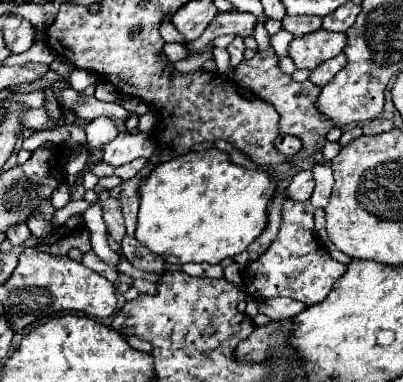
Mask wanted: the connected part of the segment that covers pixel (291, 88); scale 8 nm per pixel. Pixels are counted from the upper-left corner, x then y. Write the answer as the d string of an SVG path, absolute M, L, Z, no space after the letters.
M267 48L263 52L257 52L255 58L241 62L233 70L233 76L241 88L247 88L255 96L261 96L261 100L273 104L273 108L279 112L279 130L293 132L295 136L299 136L303 142L303 150L297 156L307 158L307 154L323 150L323 144L325 144L327 122L323 122L323 118L319 118L319 112L315 112L315 102L317 102L321 88L309 80L305 80L305 82L291 80L287 74L283 74L279 70L277 62L279 62L279 58L275 56L275 50Z

